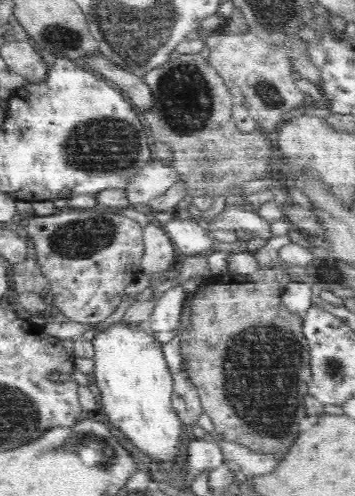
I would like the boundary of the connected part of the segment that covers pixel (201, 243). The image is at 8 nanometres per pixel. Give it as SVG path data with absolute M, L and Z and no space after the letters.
M174 216L163 229L173 241L177 253L182 257L203 254L215 246L215 239L209 235L210 226L192 216Z

